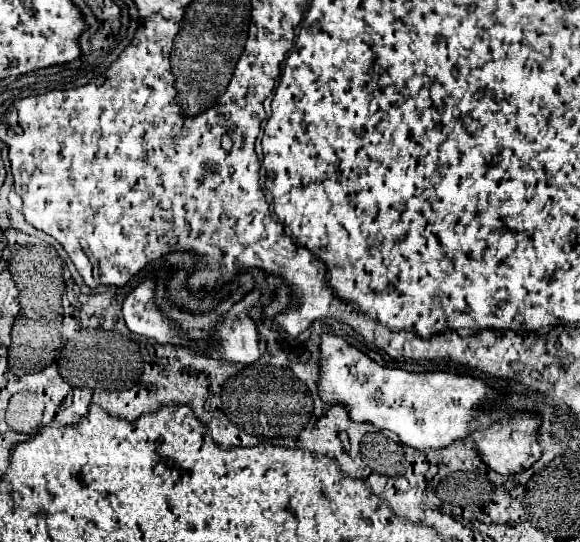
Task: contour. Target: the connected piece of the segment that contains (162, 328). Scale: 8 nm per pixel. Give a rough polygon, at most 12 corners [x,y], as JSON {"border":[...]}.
{"border":[[146,279],[124,301],[128,329],[158,343],[184,345],[182,333],[154,307]]}

